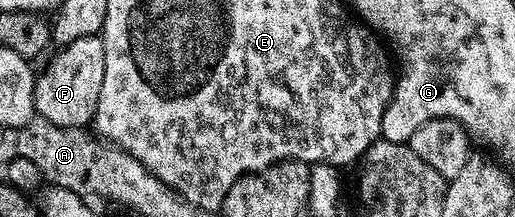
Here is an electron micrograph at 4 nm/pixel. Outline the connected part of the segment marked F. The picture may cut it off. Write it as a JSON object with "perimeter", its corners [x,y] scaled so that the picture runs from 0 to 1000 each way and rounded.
{"perimeter":[[[190,161],[161,166],[138,203],[117,217],[111,253],[87,304],[87,327],[70,346],[64,387],[64,502],[70,539],[91,553],[99,571],[115,571],[122,590],[165,590],[175,576],[184,535],[184,498],[192,479],[192,419],[200,410],[200,313],[204,244]]]}

